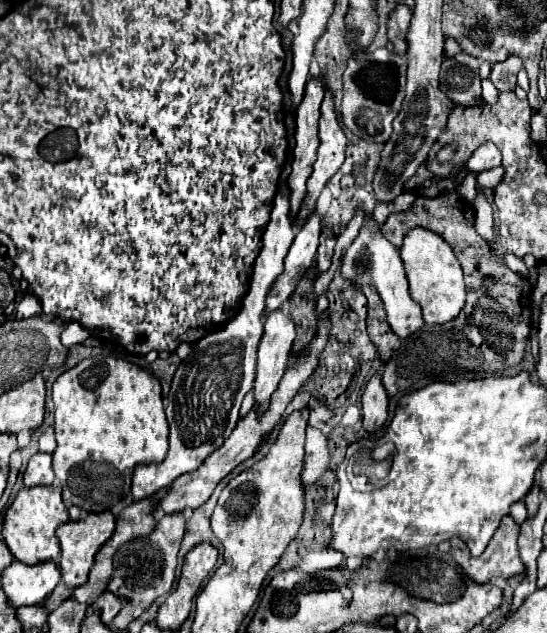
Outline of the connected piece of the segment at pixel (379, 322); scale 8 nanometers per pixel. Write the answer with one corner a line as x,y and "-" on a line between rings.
364,289
364,295
368,299
368,335
370,341
376,345
380,359
386,363
392,357
392,353
400,347
400,339
394,335
386,321
384,305
378,293
374,293
374,289

